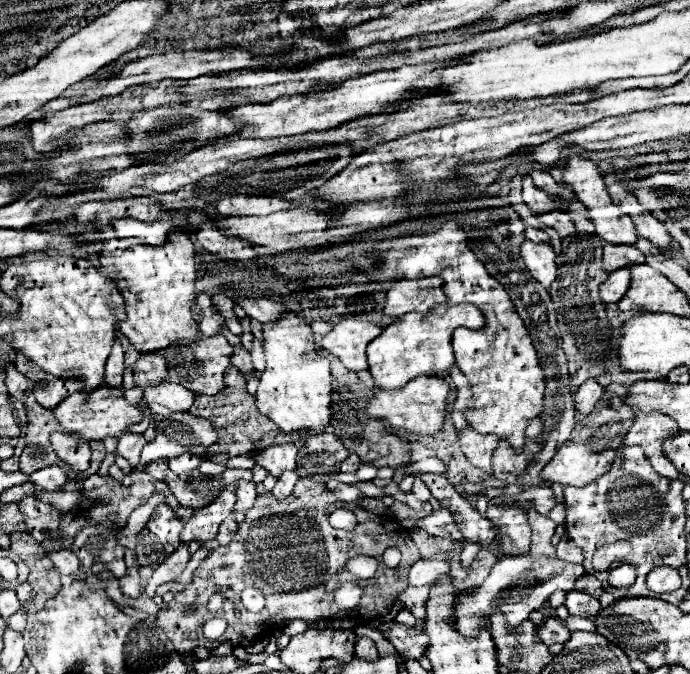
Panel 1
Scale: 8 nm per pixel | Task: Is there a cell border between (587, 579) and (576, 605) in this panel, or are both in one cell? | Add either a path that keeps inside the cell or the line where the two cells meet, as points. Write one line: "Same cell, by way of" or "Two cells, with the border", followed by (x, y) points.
Two cells, with the border (575, 589), (579, 590), (580, 592), (585, 592), (586, 594), (589, 594), (590, 596), (592, 596), (592, 598), (599, 599)

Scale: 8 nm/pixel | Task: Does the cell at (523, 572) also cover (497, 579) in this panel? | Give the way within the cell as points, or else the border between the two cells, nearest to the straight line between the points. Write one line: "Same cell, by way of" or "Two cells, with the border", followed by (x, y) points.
Same cell, by way of (511, 571)

